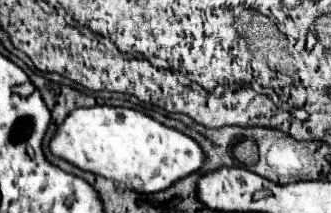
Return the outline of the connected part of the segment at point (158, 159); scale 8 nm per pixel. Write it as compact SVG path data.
M84 107L72 111L50 141L54 155L64 157L76 167L124 183L142 193L156 193L196 173L206 163L206 153L192 137L166 127L146 113L126 107Z

